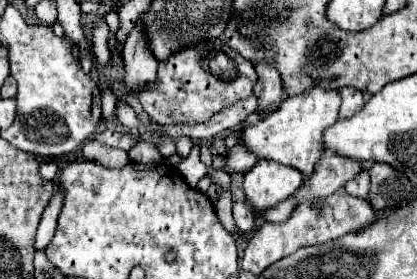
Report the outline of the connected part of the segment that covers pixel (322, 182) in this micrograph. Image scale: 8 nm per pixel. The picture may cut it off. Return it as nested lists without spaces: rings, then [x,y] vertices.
[[[325,154],[321,162],[317,162],[311,180],[307,178],[299,192],[295,194],[297,202],[309,200],[309,198],[327,198],[345,182],[349,182],[353,176],[357,176],[363,170],[363,162],[339,156],[339,154]]]

